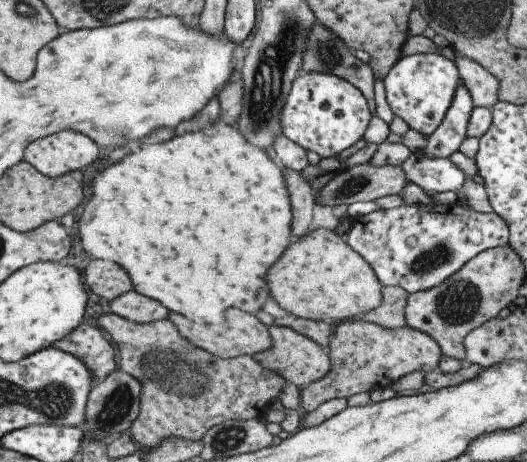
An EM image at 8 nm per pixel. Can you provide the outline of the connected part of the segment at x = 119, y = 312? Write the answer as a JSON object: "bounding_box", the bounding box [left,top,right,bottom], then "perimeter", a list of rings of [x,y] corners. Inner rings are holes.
{"bounding_box":[107,289,168,323],"perimeter":[[[133,289],[107,301],[110,312],[132,323],[148,323],[166,318],[168,310],[155,299]]]}

